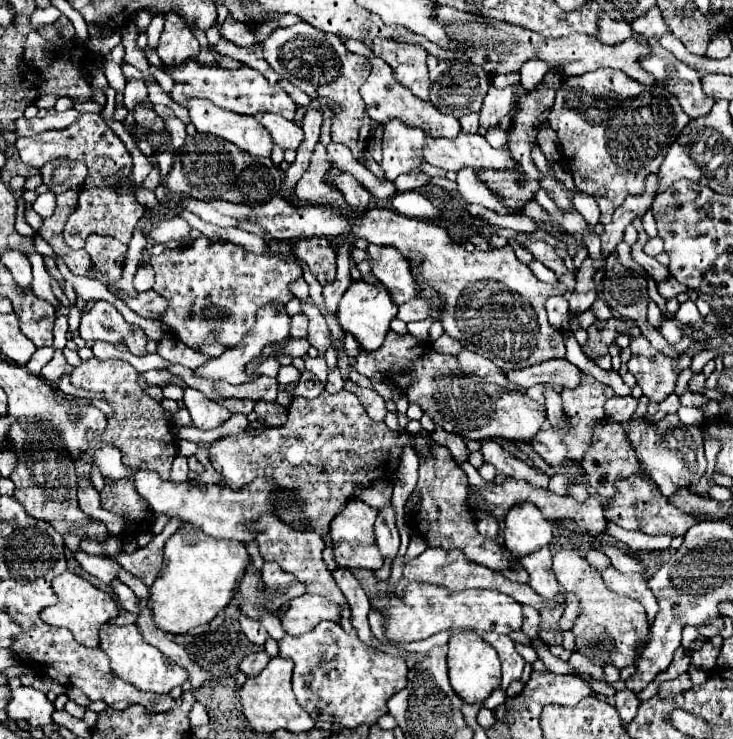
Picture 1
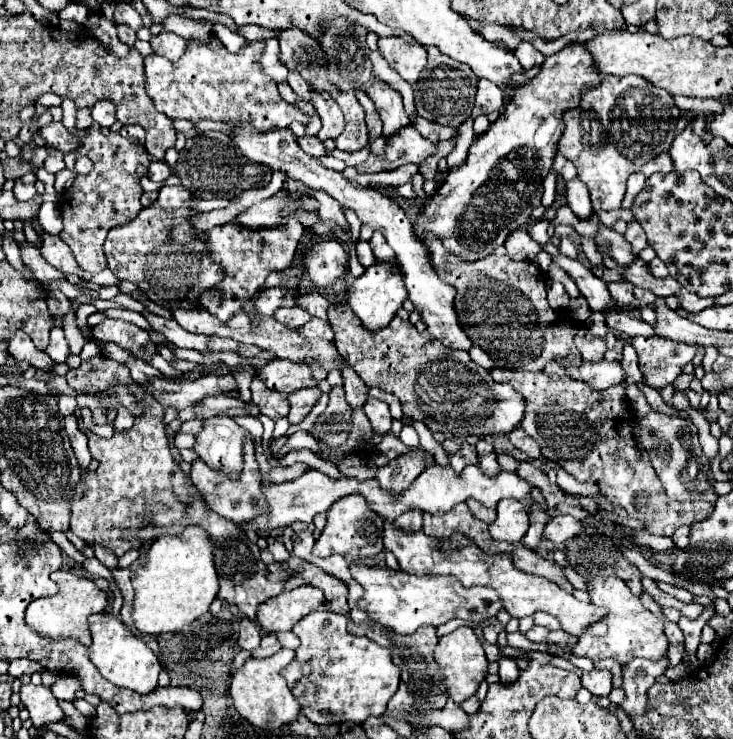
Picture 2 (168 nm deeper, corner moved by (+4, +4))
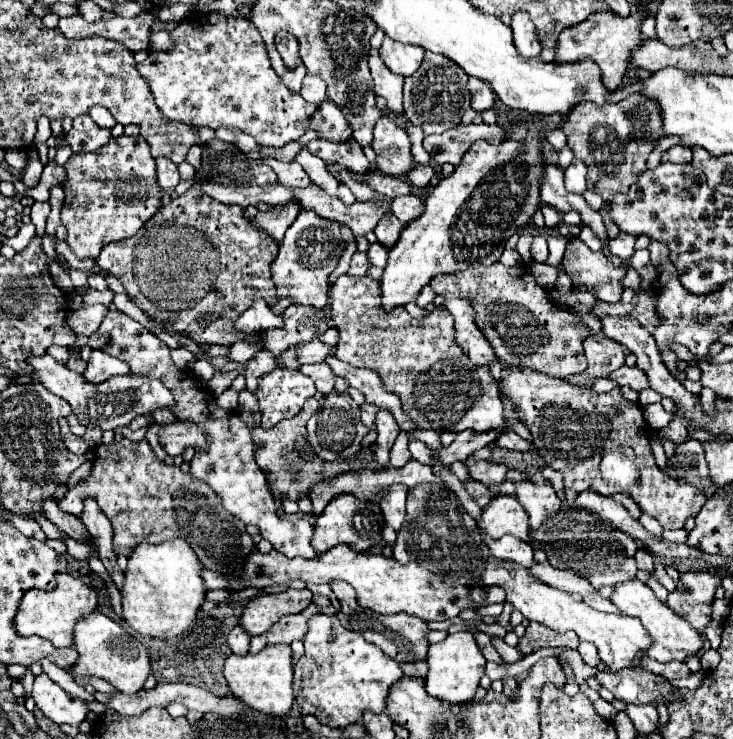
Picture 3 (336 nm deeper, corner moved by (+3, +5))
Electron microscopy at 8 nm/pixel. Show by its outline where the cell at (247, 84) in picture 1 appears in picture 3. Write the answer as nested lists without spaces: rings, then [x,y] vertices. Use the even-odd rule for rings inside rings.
[[[194,13],[172,31],[172,41],[176,45],[168,53],[150,49],[148,57],[138,63],[158,109],[170,121],[210,129],[238,127],[266,147],[284,147],[306,131],[316,131],[332,143],[352,139],[352,127],[334,101],[308,103],[282,83],[270,67],[258,29],[248,19]]]

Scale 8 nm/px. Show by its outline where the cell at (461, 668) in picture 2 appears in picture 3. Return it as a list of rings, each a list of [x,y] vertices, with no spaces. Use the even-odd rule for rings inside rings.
[[[460,631],[454,635],[448,635],[440,643],[432,643],[428,647],[428,675],[426,675],[426,691],[432,697],[438,697],[448,703],[468,703],[474,699],[474,693],[480,685],[480,677],[484,675],[486,659],[482,657],[472,633]]]

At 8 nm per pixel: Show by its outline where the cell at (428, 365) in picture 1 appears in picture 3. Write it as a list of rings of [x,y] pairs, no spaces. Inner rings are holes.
[[[342,275],[338,277],[338,281],[332,285],[330,289],[330,317],[334,319],[336,323],[336,329],[340,331],[340,343],[336,347],[336,357],[344,363],[350,363],[352,367],[364,367],[364,369],[374,369],[380,379],[384,381],[384,387],[392,393],[396,393],[402,401],[402,407],[404,407],[404,413],[408,413],[408,417],[422,429],[434,429],[434,431],[452,431],[452,433],[460,433],[464,429],[472,429],[476,433],[482,433],[482,431],[490,431],[490,429],[496,429],[498,425],[504,423],[504,411],[502,411],[502,401],[500,401],[500,383],[492,379],[490,371],[486,367],[476,367],[470,363],[470,359],[462,352],[461,348],[455,341],[454,330],[454,317],[448,313],[448,309],[444,307],[436,307],[434,311],[430,311],[428,315],[422,315],[422,317],[412,317],[404,307],[396,307],[392,309],[390,313],[384,311],[384,307],[380,305],[380,283],[376,279],[370,279],[370,277],[352,277],[352,275]]]

